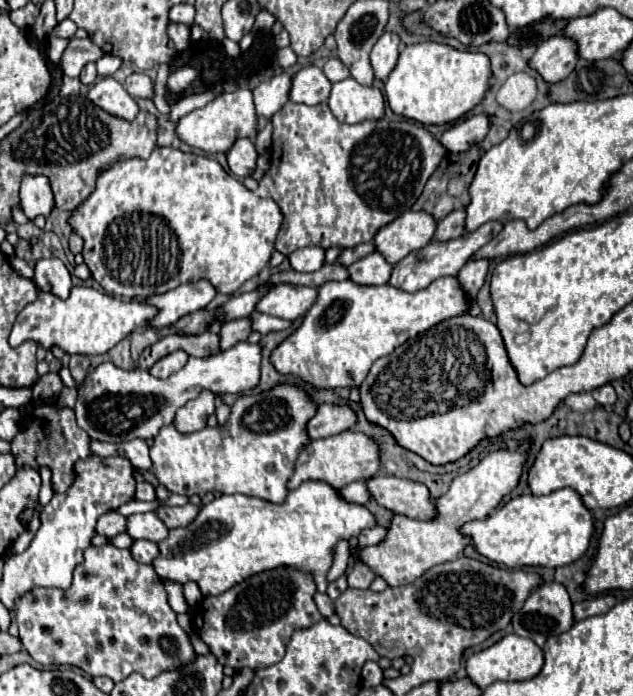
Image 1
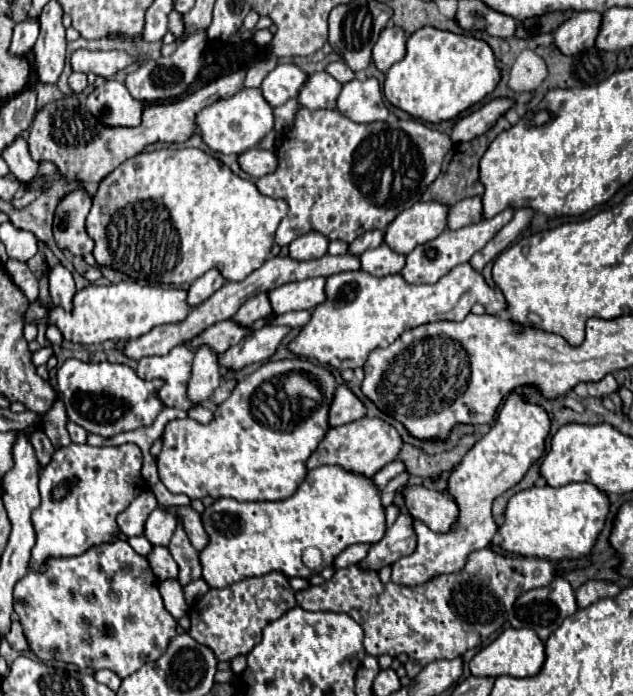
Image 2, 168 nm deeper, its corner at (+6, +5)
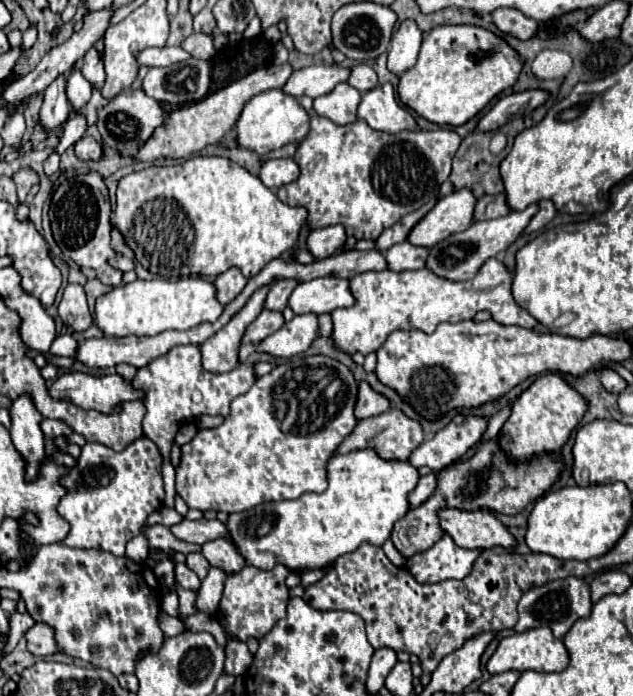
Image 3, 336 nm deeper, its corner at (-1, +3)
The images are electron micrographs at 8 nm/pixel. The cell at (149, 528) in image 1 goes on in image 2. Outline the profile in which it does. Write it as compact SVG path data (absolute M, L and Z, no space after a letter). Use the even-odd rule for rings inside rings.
M156 507L144 523L144 537L152 543L152 545L166 545L170 543L170 537L176 529L176 517L170 511L164 511L160 507Z

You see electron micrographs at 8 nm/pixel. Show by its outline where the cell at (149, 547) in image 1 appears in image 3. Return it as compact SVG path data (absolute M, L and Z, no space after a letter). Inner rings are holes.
M177 563L177 567L175 567L175 577L177 577L177 581L181 583L181 587L183 587L183 589L189 589L189 591L197 591L199 585L201 585L199 577L197 577L185 563Z

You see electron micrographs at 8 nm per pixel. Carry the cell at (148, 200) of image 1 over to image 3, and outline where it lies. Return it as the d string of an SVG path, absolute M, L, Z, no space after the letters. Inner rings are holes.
M193 157L193 159L189 159L185 163L179 163L179 165L173 165L173 167L149 167L149 169L143 169L139 173L131 173L131 175L123 177L121 183L119 183L119 189L117 189L117 209L115 209L115 215L113 215L113 225L117 225L123 231L125 241L129 243L129 247L137 255L137 261L143 267L147 267L151 273L159 273L167 279L177 279L177 277L183 277L183 275L189 275L189 273L191 275L201 275L201 277L217 277L217 275L225 273L229 267L239 267L243 271L243 275L247 279L251 279L269 261L273 261L273 259L281 257L283 253L287 253L289 249L293 249L293 245L299 239L299 231L305 225L305 219L307 219L305 207L289 207L289 205L281 203L279 197L275 195L275 191L265 187L259 177L251 175L247 169L239 167L237 163L233 163L225 157Z

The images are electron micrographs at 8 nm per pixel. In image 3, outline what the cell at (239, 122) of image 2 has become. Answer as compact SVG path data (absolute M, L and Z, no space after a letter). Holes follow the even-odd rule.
M281 89L265 91L265 93L255 95L245 105L241 119L237 121L237 127L235 127L235 139L243 149L251 149L251 151L257 151L259 155L265 155L283 145L301 143L309 135L309 129L311 129L309 121L311 121L311 117L301 107L297 97L293 97Z

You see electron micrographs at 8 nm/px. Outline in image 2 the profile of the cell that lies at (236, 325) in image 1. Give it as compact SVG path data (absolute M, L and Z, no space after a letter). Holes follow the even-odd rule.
M260 293L260 295L254 295L250 301L246 301L238 309L238 313L234 315L234 321L242 327L250 327L254 321L264 319L270 313L272 313L272 309L270 309L270 301L268 301L266 293Z

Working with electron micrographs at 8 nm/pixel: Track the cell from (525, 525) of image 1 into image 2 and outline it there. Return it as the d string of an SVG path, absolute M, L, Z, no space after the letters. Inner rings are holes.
M568 483L562 487L532 487L510 497L504 523L498 525L502 535L500 547L522 557L548 561L586 557L604 527L610 501L592 483Z

